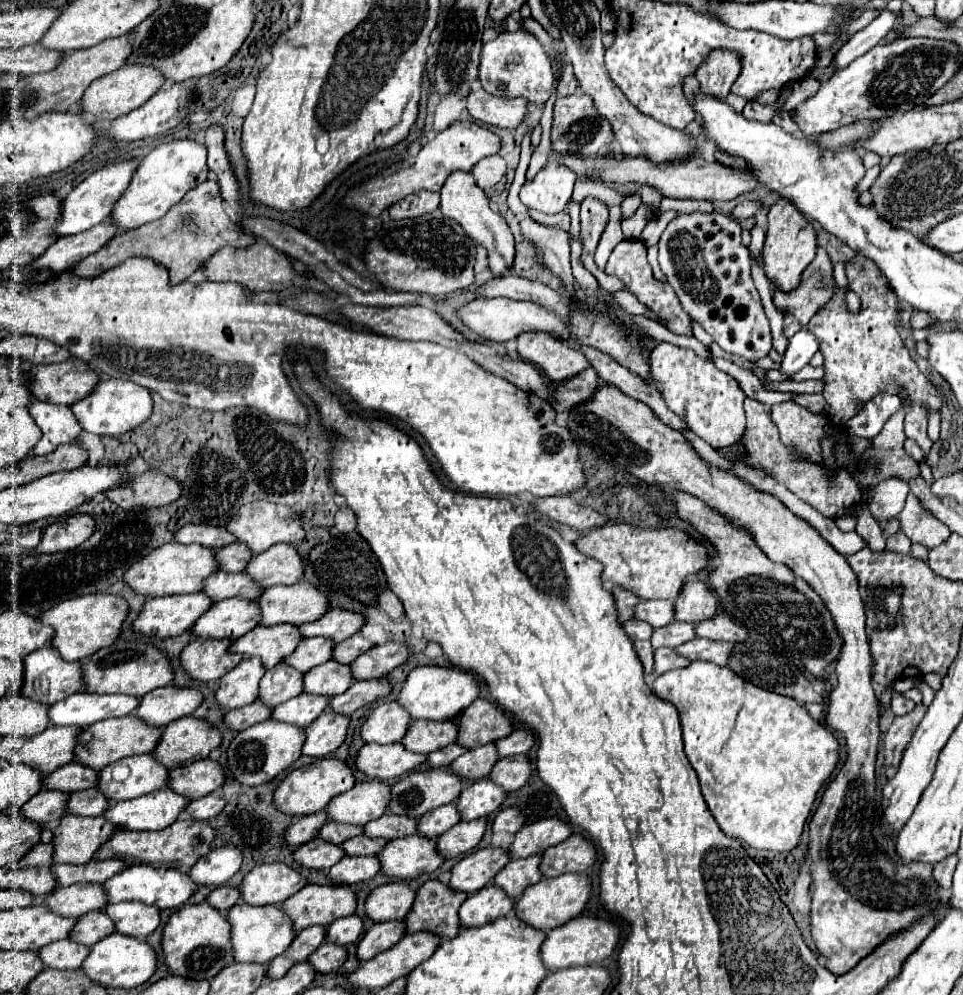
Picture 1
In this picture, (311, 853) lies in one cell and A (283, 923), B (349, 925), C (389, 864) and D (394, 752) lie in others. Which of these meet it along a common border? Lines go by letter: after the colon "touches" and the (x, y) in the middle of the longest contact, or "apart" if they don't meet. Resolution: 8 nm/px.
A: apart
B: apart
C: apart
D: apart

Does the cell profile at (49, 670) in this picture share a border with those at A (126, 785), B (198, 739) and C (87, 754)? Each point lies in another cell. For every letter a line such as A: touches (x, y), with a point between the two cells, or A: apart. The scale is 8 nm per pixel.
A: apart
B: apart
C: apart

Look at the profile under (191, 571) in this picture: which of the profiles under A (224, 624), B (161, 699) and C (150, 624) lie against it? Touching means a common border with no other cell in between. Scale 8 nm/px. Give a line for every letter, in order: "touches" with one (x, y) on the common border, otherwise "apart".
A: apart
B: apart
C: touches (174, 594)

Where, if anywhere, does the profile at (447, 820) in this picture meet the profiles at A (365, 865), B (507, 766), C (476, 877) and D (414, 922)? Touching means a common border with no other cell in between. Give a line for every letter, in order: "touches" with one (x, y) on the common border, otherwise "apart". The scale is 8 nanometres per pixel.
A: apart
B: apart
C: apart
D: apart

